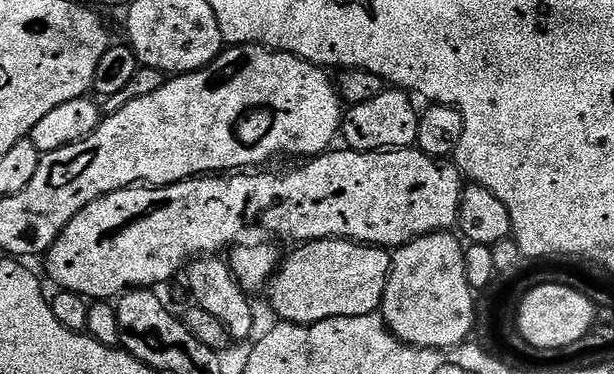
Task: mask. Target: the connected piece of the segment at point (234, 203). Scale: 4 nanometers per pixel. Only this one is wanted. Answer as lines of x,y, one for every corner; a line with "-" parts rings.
349,148
331,149
329,152
319,154
307,161
303,170
290,170
287,174
258,174
262,172
234,172
229,176
199,176
187,178
184,182
173,182
170,186
155,186
153,188
131,188
117,190
108,196
100,196
100,200
92,200
60,232
60,236
50,246
44,255
46,261
45,277
55,282
55,287
71,290
82,295
87,300
114,300
126,293
127,290
139,288
158,288
161,282
170,282
174,277
181,275
187,265
203,256
214,256
218,250
229,251
239,245
246,234
246,218
258,222
270,234
278,238
287,238
293,244
305,244
318,242
322,238
345,238
347,242
361,242
368,246
380,246
383,248
397,248
408,244
417,238
423,238
426,234
450,232
458,225
458,213
462,211
462,192
464,189
464,175
453,161
433,158
423,150
407,148
404,150
384,150
372,152
360,152

